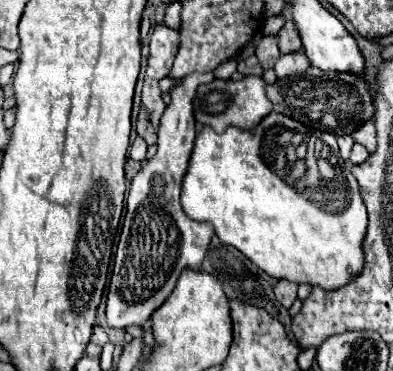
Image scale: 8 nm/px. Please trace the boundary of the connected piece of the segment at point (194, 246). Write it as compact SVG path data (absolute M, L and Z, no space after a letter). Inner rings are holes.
M190 73L170 91L172 103L166 107L158 127L158 151L132 179L106 303L106 319L114 329L126 329L126 325L142 325L148 321L152 311L156 311L176 287L182 269L198 271L202 267L214 227L212 223L192 221L182 211L180 191L196 133L192 95L198 85L210 83L212 79L214 73Z

